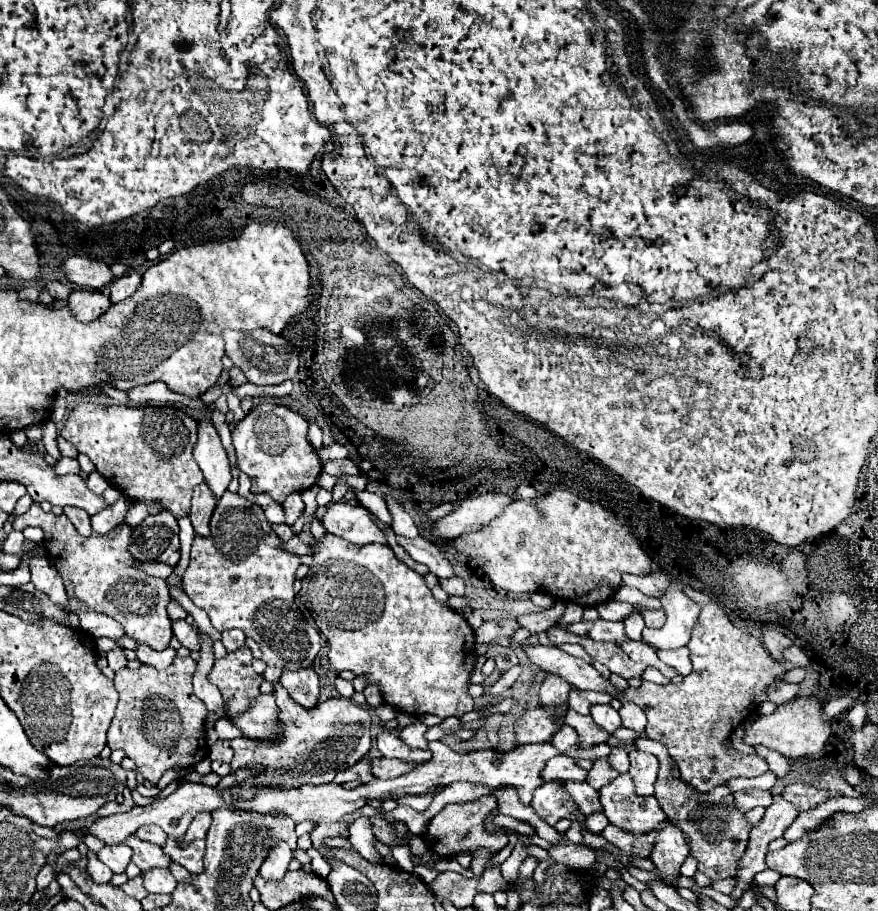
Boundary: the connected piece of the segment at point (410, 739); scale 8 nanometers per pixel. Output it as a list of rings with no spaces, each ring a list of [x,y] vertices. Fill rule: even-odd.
[[[414,722],[400,730],[400,736],[404,736],[404,742],[410,748],[428,748],[428,740],[424,734],[426,734],[426,726],[422,722]]]

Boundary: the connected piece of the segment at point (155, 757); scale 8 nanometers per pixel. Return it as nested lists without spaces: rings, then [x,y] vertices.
[[[174,658],[166,670],[140,664],[140,668],[122,668],[116,672],[114,686],[120,694],[116,716],[108,728],[108,746],[120,748],[134,760],[138,772],[152,784],[172,768],[196,766],[208,756],[206,744],[206,706],[192,690],[192,674],[196,662],[188,658]]]

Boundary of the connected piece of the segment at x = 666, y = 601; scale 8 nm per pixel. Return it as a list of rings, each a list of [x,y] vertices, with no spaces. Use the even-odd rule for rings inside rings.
[[[670,584],[660,596],[662,608],[666,612],[666,624],[658,630],[646,628],[642,632],[642,640],[654,648],[682,648],[688,644],[696,618],[700,614],[700,606],[690,600],[678,584]]]

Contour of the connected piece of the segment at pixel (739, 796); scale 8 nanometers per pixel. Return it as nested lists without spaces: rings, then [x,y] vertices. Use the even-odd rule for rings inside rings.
[[[750,788],[750,790],[736,792],[734,798],[736,798],[736,806],[740,806],[740,810],[744,810],[744,812],[748,812],[750,808],[756,808],[756,806],[768,808],[772,804],[772,792],[770,790],[760,790],[760,788]]]

